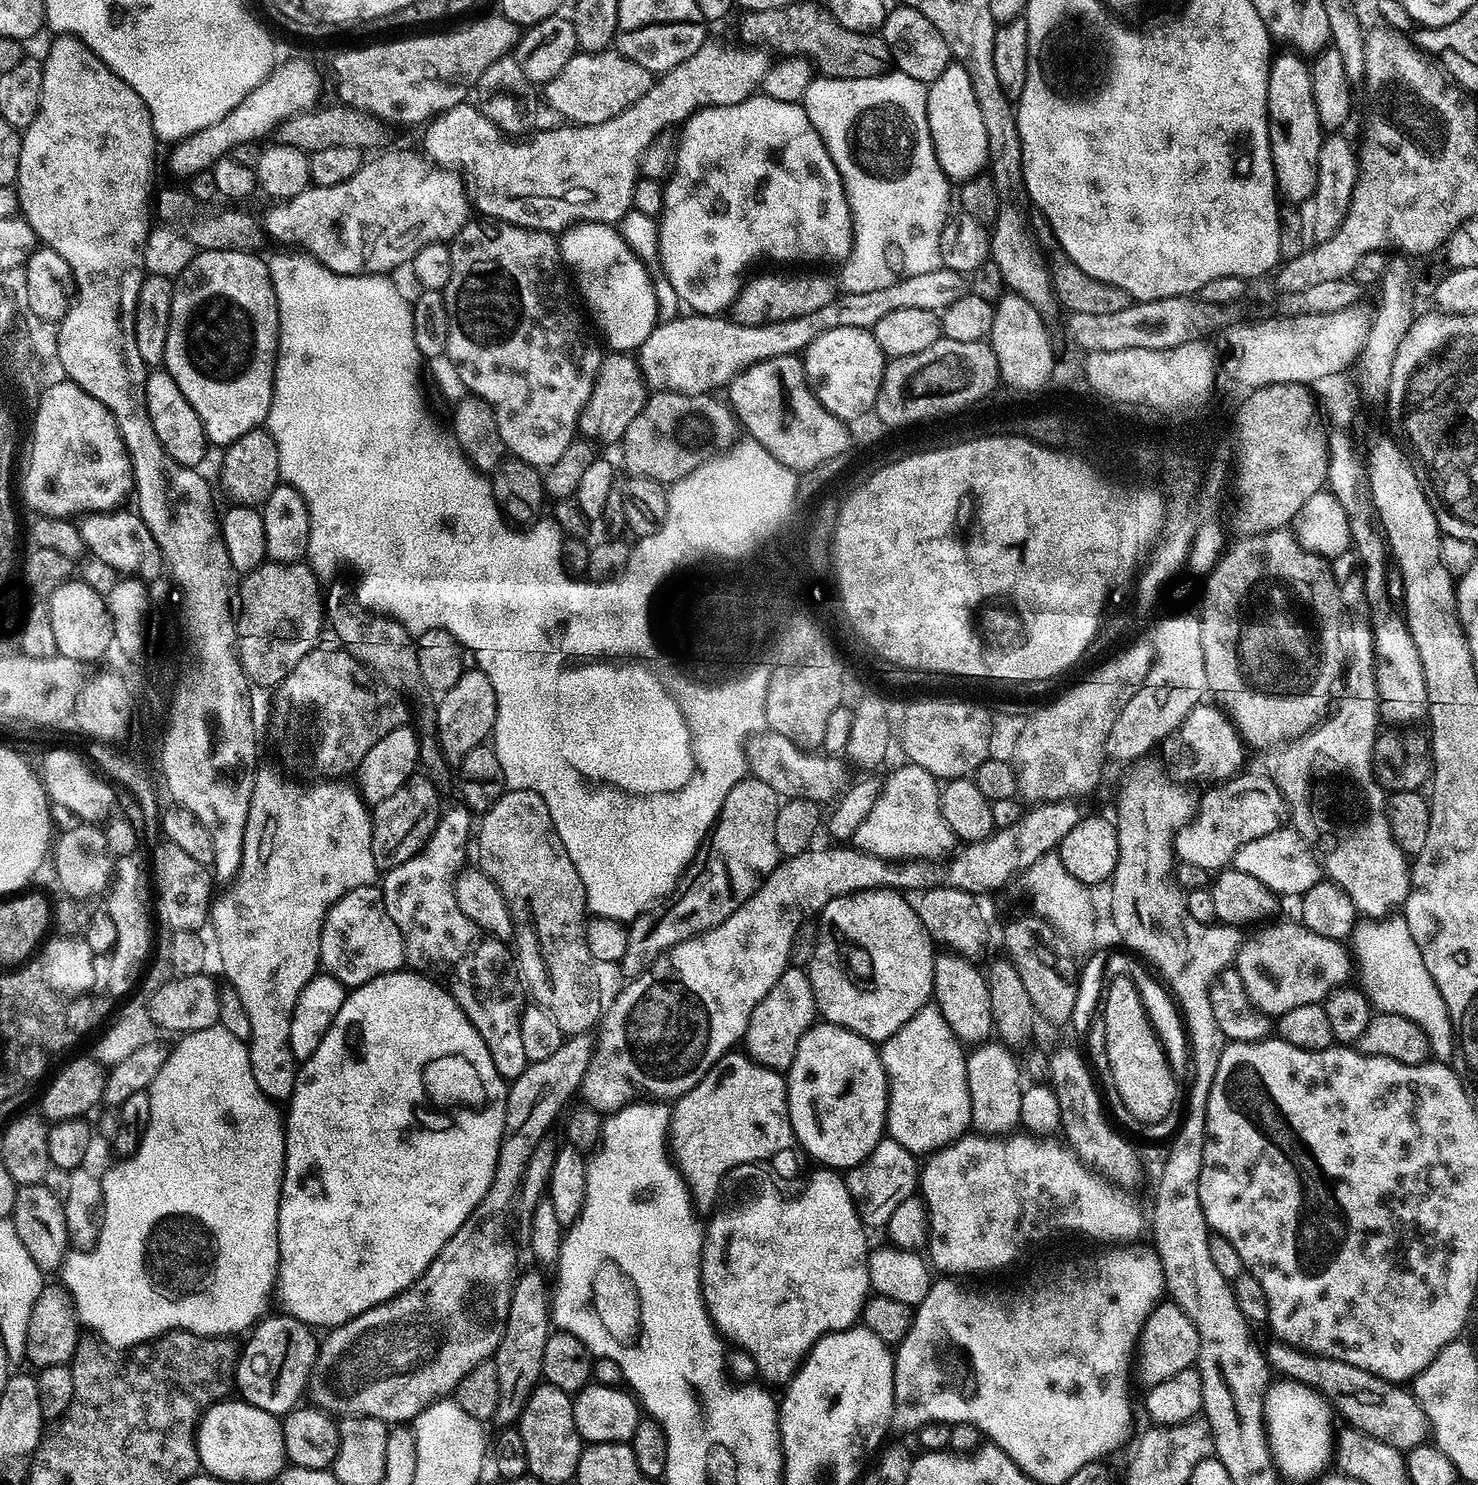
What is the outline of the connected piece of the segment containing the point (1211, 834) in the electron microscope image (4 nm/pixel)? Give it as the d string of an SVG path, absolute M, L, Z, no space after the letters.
M1241 771L1239 774L1217 783L1204 797L1199 797L1194 815L1181 825L1174 836L1174 852L1188 864L1205 868L1209 874L1229 867L1232 855L1246 842L1270 834L1274 827L1272 808L1282 808L1283 800L1274 794L1272 781L1267 775Z

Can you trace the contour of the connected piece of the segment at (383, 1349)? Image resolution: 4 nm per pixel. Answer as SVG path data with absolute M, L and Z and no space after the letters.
M592 1032L569 1036L550 1058L529 1063L528 1069L517 1080L511 1081L506 1102L504 1141L500 1147L498 1166L494 1170L494 1182L490 1182L486 1198L478 1202L454 1238L442 1246L434 1262L430 1262L428 1269L407 1292L393 1296L385 1304L374 1306L358 1314L358 1318L331 1329L325 1335L328 1337L319 1341L316 1365L312 1367L310 1381L310 1396L316 1399L313 1401L319 1407L332 1414L340 1412L343 1417L369 1416L389 1426L400 1426L415 1420L416 1415L430 1407L434 1401L451 1397L458 1382L462 1382L462 1378L466 1378L474 1366L495 1357L502 1342L514 1283L512 1267L516 1264L516 1258L512 1254L508 1242L509 1233L506 1231L510 1224L512 1202L520 1188L520 1179L524 1177L526 1162L530 1162L530 1154L534 1154L540 1141L545 1139L547 1132L544 1131L555 1122L560 1111L565 1111L564 1103L580 1092L580 1084L590 1066L593 1049Z

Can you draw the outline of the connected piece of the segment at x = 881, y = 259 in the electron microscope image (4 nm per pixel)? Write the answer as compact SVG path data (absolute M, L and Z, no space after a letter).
M895 70L883 76L845 80L817 75L806 86L802 107L842 178L852 215L852 249L838 268L838 284L845 292L867 294L870 290L882 290L882 286L894 286L894 282L914 278L916 274L930 274L930 270L942 266L940 239L942 226L950 215L948 203L953 203L954 188L934 154L926 118L927 97L927 84Z

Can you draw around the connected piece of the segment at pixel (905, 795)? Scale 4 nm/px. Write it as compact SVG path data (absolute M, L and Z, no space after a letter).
M909 762L902 763L901 768L896 768L888 776L888 781L876 793L870 814L858 826L858 830L852 836L851 843L864 852L875 856L881 856L883 860L902 860L905 858L932 858L935 852L944 852L951 844L957 843L956 835L946 826L946 822L940 813L940 790L938 780L931 776L922 766Z

